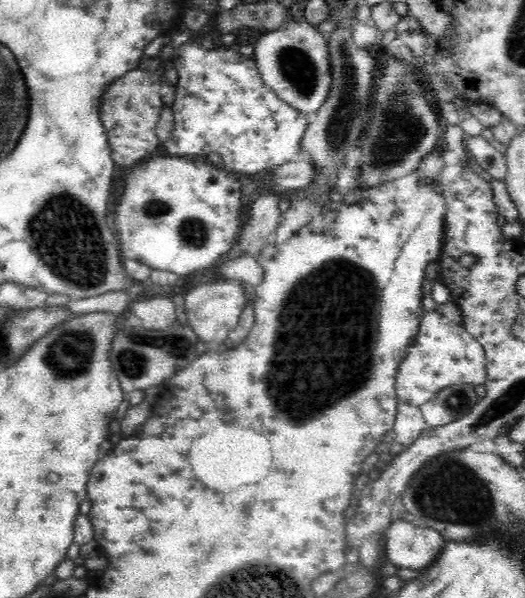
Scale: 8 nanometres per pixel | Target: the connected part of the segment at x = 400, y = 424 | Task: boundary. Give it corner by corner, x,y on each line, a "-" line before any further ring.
398,401
398,413
393,425
393,440
404,447
412,445
418,435
427,428
420,407

